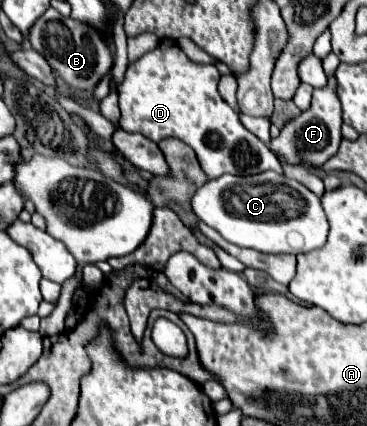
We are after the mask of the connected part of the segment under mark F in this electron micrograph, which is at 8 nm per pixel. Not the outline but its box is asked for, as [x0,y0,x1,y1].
[270,77,342,167]

